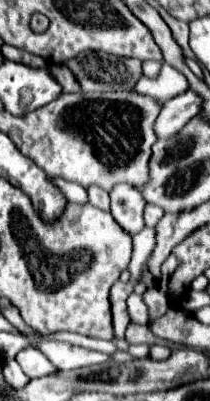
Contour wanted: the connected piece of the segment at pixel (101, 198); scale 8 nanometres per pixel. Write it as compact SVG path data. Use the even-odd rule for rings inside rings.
M91 186L91 188L87 188L87 192L89 192L89 204L91 204L91 196L93 196L93 206L109 212L109 194L105 190L99 190L97 186Z

